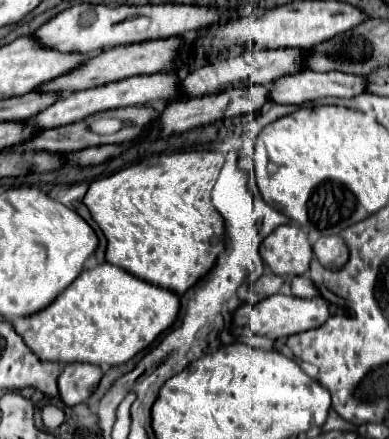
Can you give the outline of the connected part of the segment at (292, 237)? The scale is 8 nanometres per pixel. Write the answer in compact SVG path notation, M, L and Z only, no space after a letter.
M281 225L261 243L261 257L275 275L295 277L309 271L313 247L297 225Z

